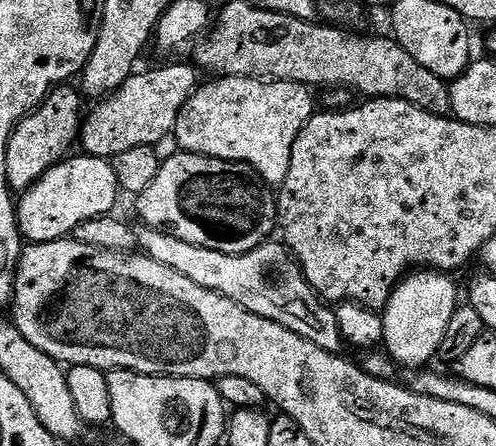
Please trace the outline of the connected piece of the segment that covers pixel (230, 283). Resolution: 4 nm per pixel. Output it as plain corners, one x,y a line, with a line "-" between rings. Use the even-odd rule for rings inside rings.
147,226
141,229
138,232
139,247
143,255
154,262
162,262
162,266
178,270
178,274
190,278
190,282
198,282
198,286
206,286
206,290
214,290
238,302
238,306
250,310
250,314
258,314
258,318
266,318
286,326
286,330
294,330
294,334
314,342
314,346
322,346
322,350
339,353
345,347
335,311
310,286
287,244
269,242
235,256
182,242
165,231
159,232

